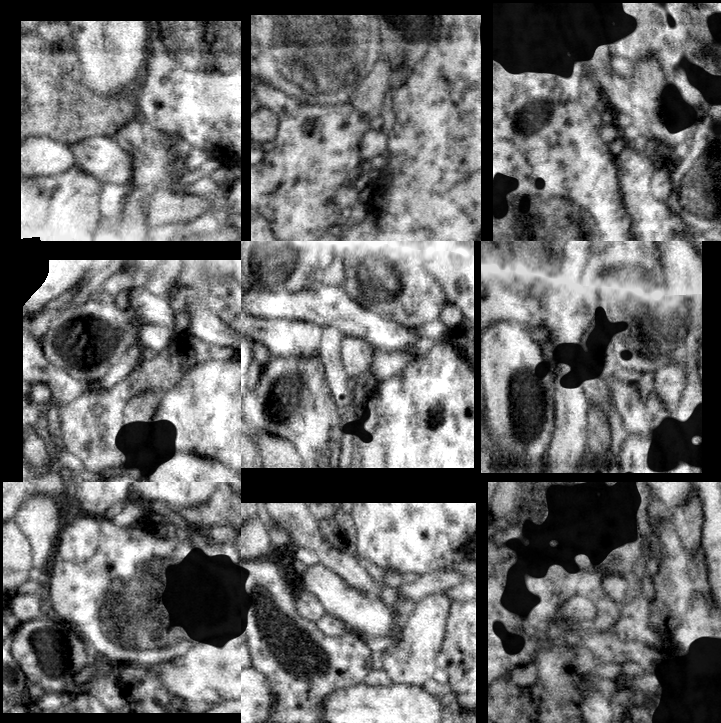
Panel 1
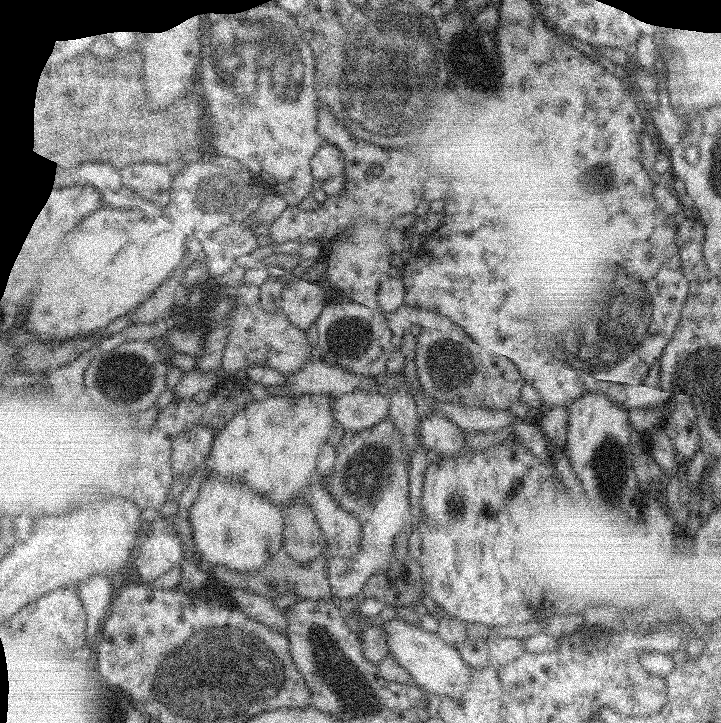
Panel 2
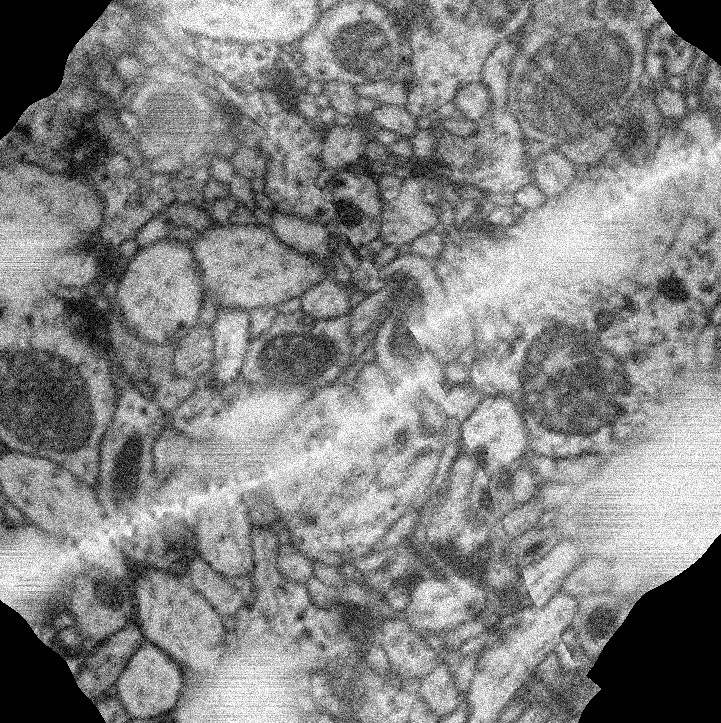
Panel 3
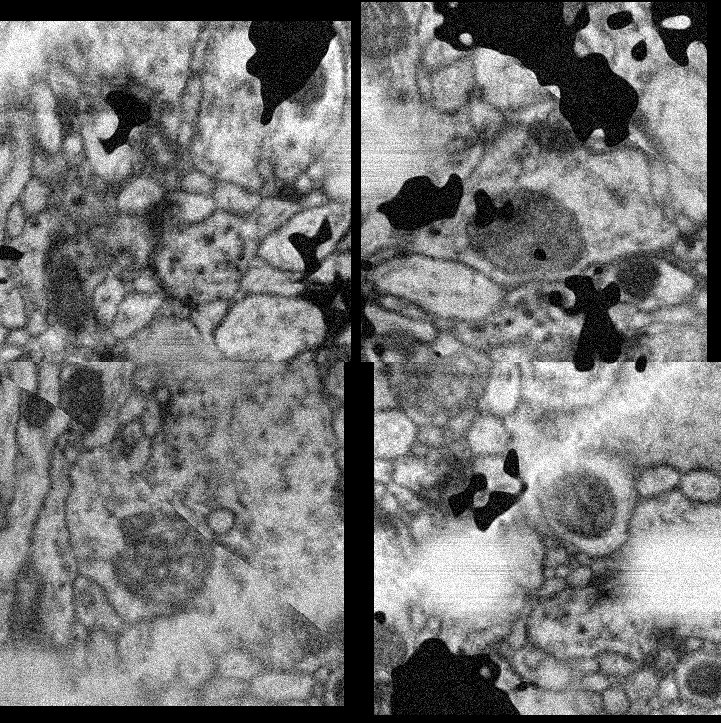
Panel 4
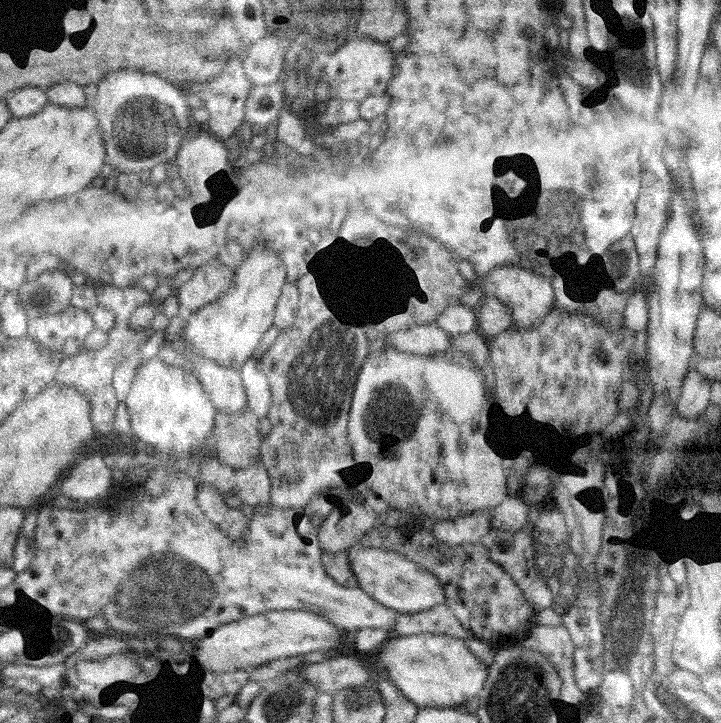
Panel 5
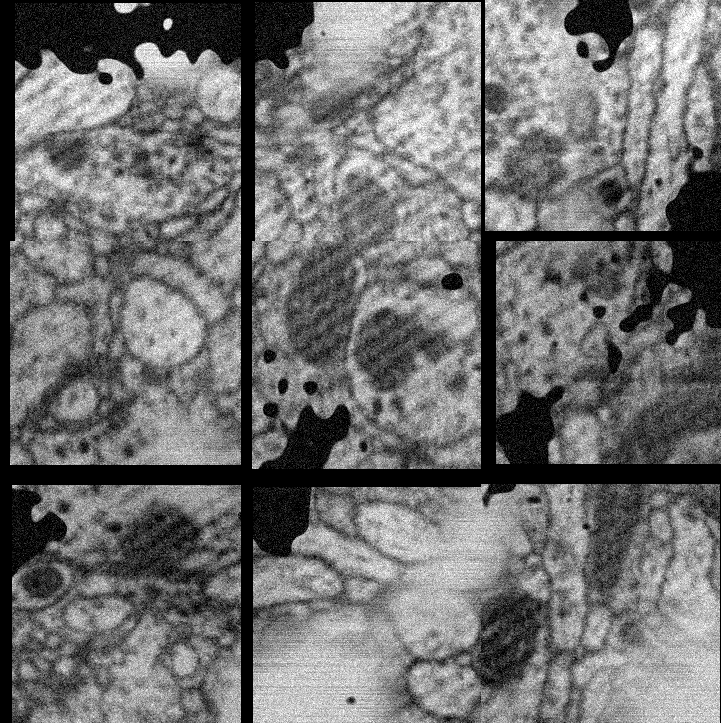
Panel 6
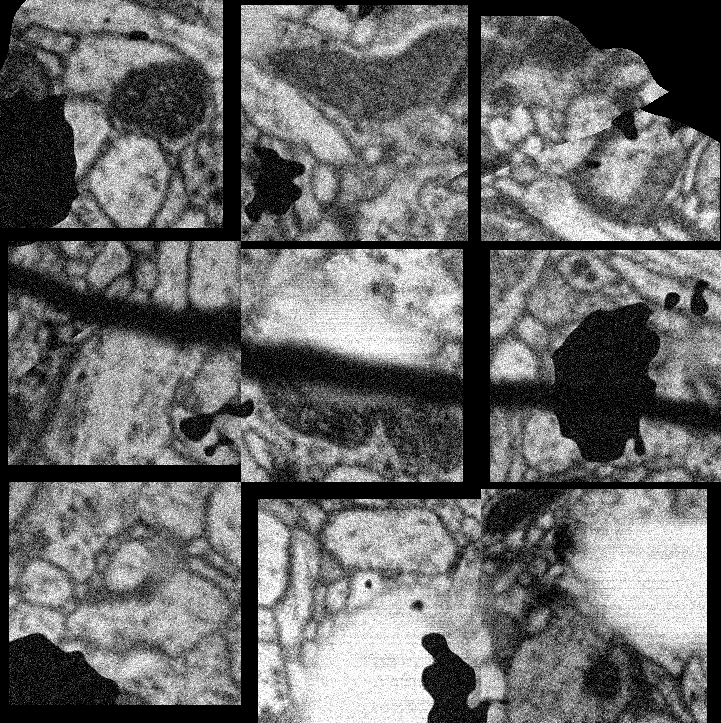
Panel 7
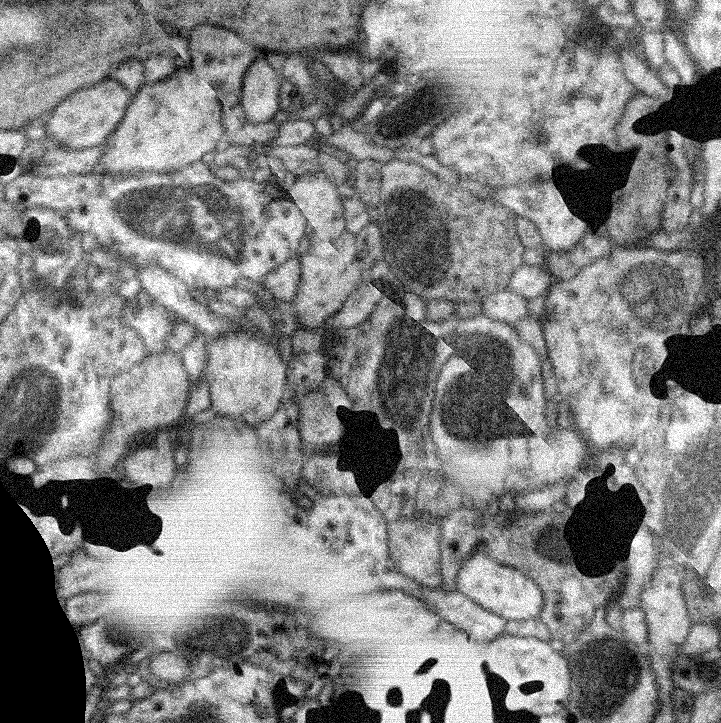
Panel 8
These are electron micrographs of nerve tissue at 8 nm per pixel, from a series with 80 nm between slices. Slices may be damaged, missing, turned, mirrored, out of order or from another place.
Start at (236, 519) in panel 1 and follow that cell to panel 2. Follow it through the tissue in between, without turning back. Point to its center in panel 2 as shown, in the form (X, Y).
(310, 582)

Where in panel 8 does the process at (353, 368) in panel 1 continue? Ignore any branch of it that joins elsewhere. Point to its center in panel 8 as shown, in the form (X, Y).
(508, 307)

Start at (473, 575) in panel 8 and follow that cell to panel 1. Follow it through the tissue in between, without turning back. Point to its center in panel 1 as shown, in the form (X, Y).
(367, 616)

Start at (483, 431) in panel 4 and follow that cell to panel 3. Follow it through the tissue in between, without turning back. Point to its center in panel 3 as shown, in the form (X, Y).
(474, 100)

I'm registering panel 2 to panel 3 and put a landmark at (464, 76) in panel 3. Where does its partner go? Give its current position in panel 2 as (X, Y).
(308, 139)

